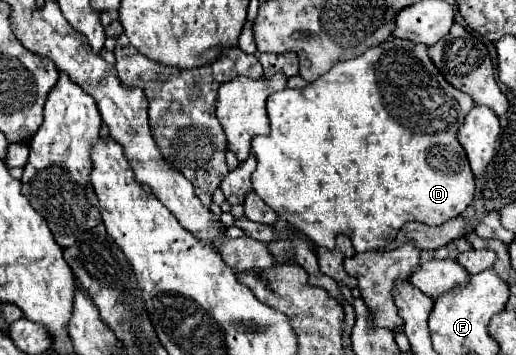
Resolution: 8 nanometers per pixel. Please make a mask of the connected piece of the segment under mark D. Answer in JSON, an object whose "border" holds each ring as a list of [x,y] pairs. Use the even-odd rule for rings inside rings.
{"border":[[[388,38],[382,46],[376,46],[376,50],[366,50],[366,54],[362,54],[358,58],[342,60],[342,62],[334,64],[332,70],[326,72],[316,82],[310,82],[300,90],[282,90],[268,98],[266,108],[268,108],[272,132],[270,132],[270,136],[258,136],[252,142],[252,152],[258,160],[258,168],[252,174],[252,186],[254,186],[254,192],[270,208],[274,208],[280,218],[286,218],[296,230],[306,234],[316,246],[334,250],[336,236],[344,234],[352,240],[352,246],[356,252],[378,250],[378,248],[384,248],[386,244],[390,244],[396,238],[398,230],[406,222],[424,222],[426,226],[440,226],[440,224],[456,218],[458,214],[462,214],[466,210],[466,206],[472,202],[474,174],[470,170],[464,148],[456,140],[456,132],[458,132],[458,126],[462,124],[462,118],[474,106],[474,100],[468,94],[454,90],[454,86],[450,86],[442,78],[442,74],[438,74],[436,66],[430,62],[426,50],[428,50],[426,46],[402,42],[398,38]]]}

